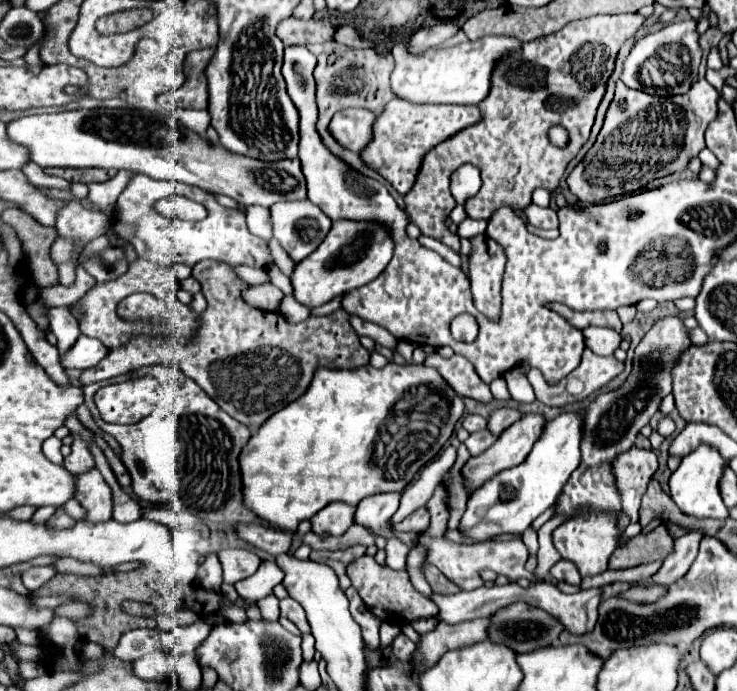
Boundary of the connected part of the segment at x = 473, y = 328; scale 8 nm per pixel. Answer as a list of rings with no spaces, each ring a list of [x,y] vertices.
[[[462,313],[462,315],[452,319],[450,331],[452,331],[452,337],[456,341],[472,343],[476,339],[476,335],[478,335],[478,323],[476,323],[476,319],[470,313]]]

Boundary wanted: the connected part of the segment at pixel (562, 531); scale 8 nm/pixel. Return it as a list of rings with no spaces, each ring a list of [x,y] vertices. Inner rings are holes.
[[[596,513],[596,515],[582,515],[582,517],[562,523],[560,527],[554,529],[552,539],[554,539],[554,547],[562,555],[562,559],[572,561],[578,567],[580,575],[588,577],[588,575],[598,575],[608,569],[608,559],[616,549],[618,535],[620,533],[616,529],[616,517]]]

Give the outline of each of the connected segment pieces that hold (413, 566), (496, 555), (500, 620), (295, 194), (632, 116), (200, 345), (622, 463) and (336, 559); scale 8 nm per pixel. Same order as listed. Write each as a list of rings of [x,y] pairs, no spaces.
[[[420,545],[412,547],[410,553],[408,553],[408,573],[410,573],[412,583],[416,585],[416,589],[418,589],[420,593],[424,593],[426,597],[430,597],[432,589],[430,589],[430,585],[428,585],[428,581],[424,579],[424,573],[422,573],[424,559],[426,559],[426,549],[420,547]]]
[[[444,477],[442,483],[436,487],[432,499],[426,503],[426,507],[428,507],[430,515],[432,515],[428,531],[420,535],[420,543],[424,543],[430,549],[426,563],[436,565],[452,583],[456,583],[460,587],[460,591],[472,591],[472,589],[478,589],[480,585],[484,585],[484,581],[480,577],[480,571],[484,571],[484,569],[492,569],[496,573],[502,573],[512,583],[516,583],[520,577],[526,577],[532,583],[540,583],[540,579],[534,573],[530,573],[530,571],[524,569],[524,565],[528,561],[528,549],[526,549],[526,545],[524,545],[522,539],[496,541],[492,545],[458,545],[458,543],[446,541],[442,537],[444,529],[446,529],[446,519],[448,519],[446,499],[448,499],[448,487],[446,487],[446,477]]]
[[[524,601],[512,603],[508,607],[498,609],[496,613],[490,615],[490,625],[488,625],[488,639],[494,643],[502,643],[508,645],[514,653],[528,653],[534,651],[538,647],[546,647],[546,645],[556,645],[556,637],[564,631],[564,627],[554,619],[548,617],[548,613],[544,613],[542,609],[536,609]]]
[[[76,109],[24,115],[6,125],[8,139],[28,149],[40,167],[104,167],[144,173],[152,179],[170,179],[222,193],[240,205],[272,207],[278,201],[306,199],[306,181],[298,159],[266,163],[232,155],[220,145],[210,147],[204,137],[184,129],[170,115],[130,109]]]
[[[698,79],[684,95],[668,95],[656,97],[642,91],[634,91],[626,87],[622,81],[616,83],[616,97],[608,109],[624,109],[622,135],[608,135],[608,121],[622,121],[622,113],[608,115],[604,119],[604,127],[594,143],[594,147],[586,153],[586,157],[572,169],[566,177],[566,185],[574,197],[578,197],[584,205],[594,205],[618,195],[630,195],[634,191],[644,189],[650,181],[684,171],[690,159],[698,157],[704,145],[704,131],[710,121],[718,115],[718,99],[720,93],[706,81]]]
[[[200,261],[192,267],[192,277],[202,285],[208,307],[200,313],[196,337],[188,345],[180,345],[176,339],[164,335],[132,335],[128,343],[112,349],[96,367],[84,371],[80,377],[82,385],[112,379],[146,365],[178,365],[220,409],[244,423],[250,431],[256,431],[270,415],[306,393],[318,367],[356,369],[370,361],[370,353],[360,345],[350,325],[350,315],[344,309],[290,325],[276,311],[262,311],[244,303],[240,293],[248,283],[236,277],[230,265]]]
[[[634,447],[628,453],[622,453],[622,457],[616,457],[614,475],[622,493],[623,509],[630,517],[631,523],[639,520],[642,495],[646,493],[646,485],[654,475],[656,467],[658,461],[654,451]]]
[[[356,545],[356,547],[344,549],[344,551],[312,551],[310,559],[318,561],[318,563],[328,563],[334,569],[334,573],[338,575],[340,587],[348,589],[350,587],[350,579],[348,579],[344,569],[346,569],[348,563],[352,563],[358,557],[362,557],[364,553],[366,553],[366,547],[364,545]]]

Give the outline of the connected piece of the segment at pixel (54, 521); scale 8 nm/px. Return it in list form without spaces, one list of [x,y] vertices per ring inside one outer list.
[[[56,511],[56,513],[48,519],[48,525],[54,527],[54,529],[70,529],[72,523],[76,523],[76,521],[70,519],[66,513],[60,513],[60,511]]]

